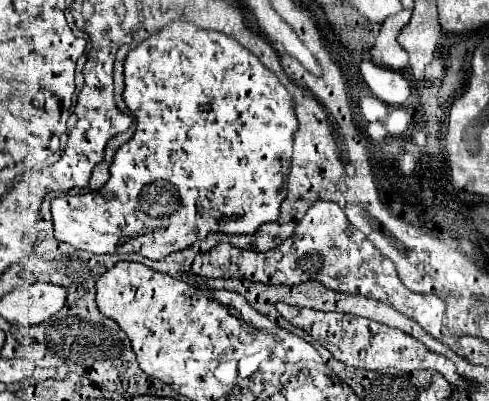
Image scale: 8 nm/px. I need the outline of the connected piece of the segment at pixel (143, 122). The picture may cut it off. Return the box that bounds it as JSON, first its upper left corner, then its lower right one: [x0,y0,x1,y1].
[51,22,297,260]

